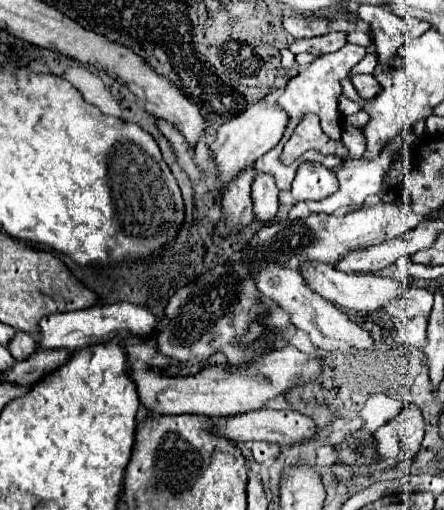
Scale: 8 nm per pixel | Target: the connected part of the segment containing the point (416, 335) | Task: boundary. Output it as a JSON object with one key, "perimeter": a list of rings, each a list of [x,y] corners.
{"perimeter":[[[414,317],[408,321],[394,319],[394,325],[396,325],[396,335],[398,339],[402,339],[404,345],[410,345],[416,349],[424,349],[428,345],[428,337],[426,337],[428,321],[426,319],[420,319],[420,317]]]}

